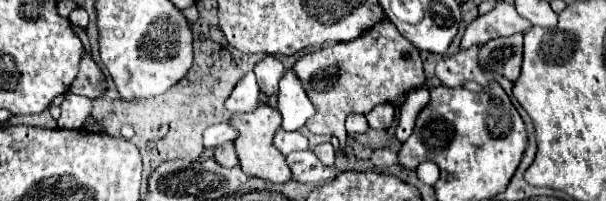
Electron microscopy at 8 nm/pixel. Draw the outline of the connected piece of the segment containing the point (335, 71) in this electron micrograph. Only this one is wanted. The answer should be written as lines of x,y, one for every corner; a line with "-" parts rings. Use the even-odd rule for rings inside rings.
382,20
352,42
304,54
292,66
292,72
300,76
304,90
316,108
316,114
306,128
312,134
336,136
338,140
346,140
344,118
348,114
368,114
374,106
394,102
410,90
420,88
426,80
418,50
408,44
408,40
404,40
404,36
400,36
396,26
388,20

